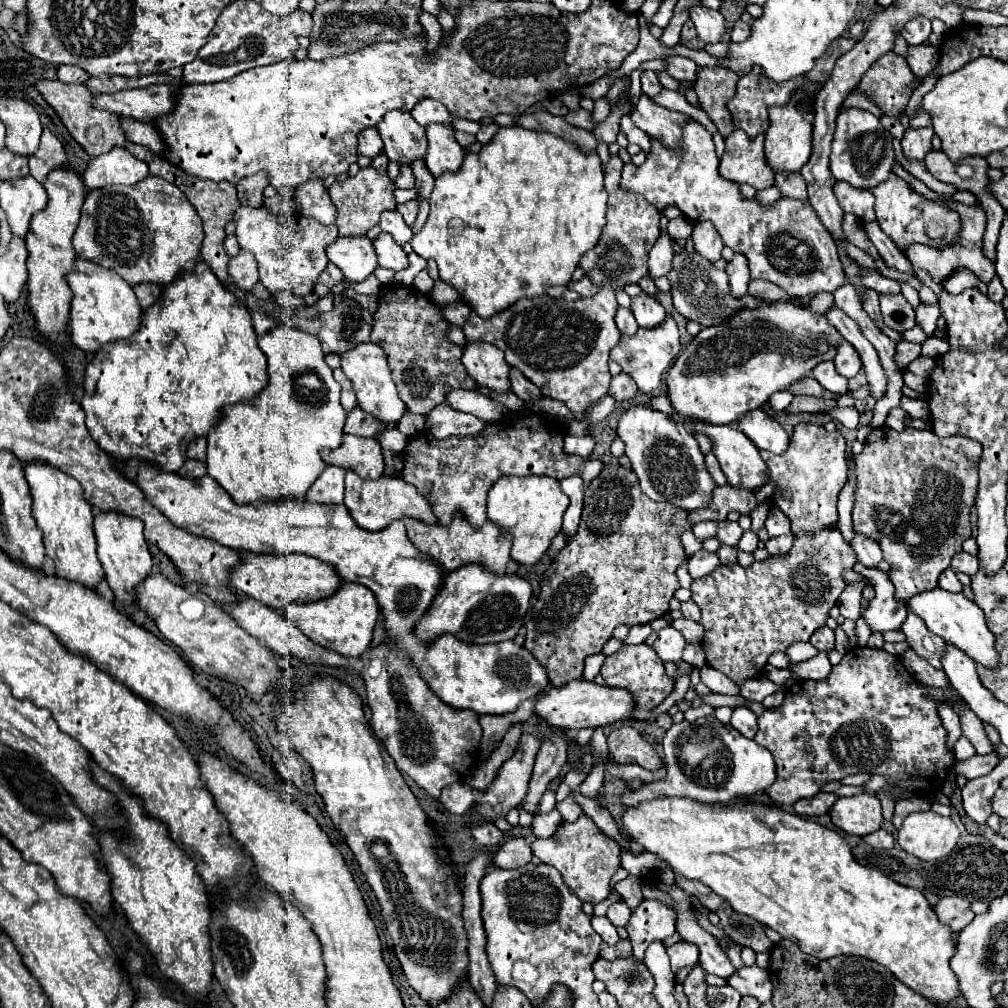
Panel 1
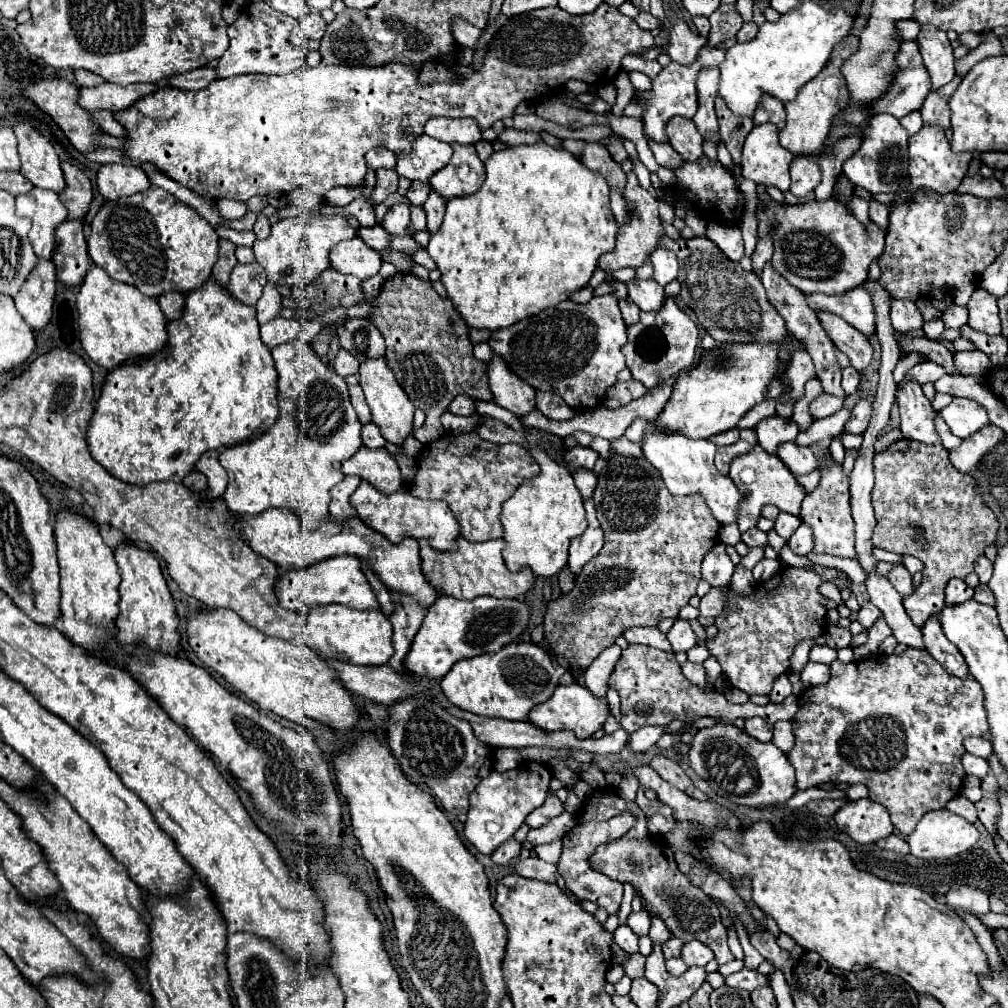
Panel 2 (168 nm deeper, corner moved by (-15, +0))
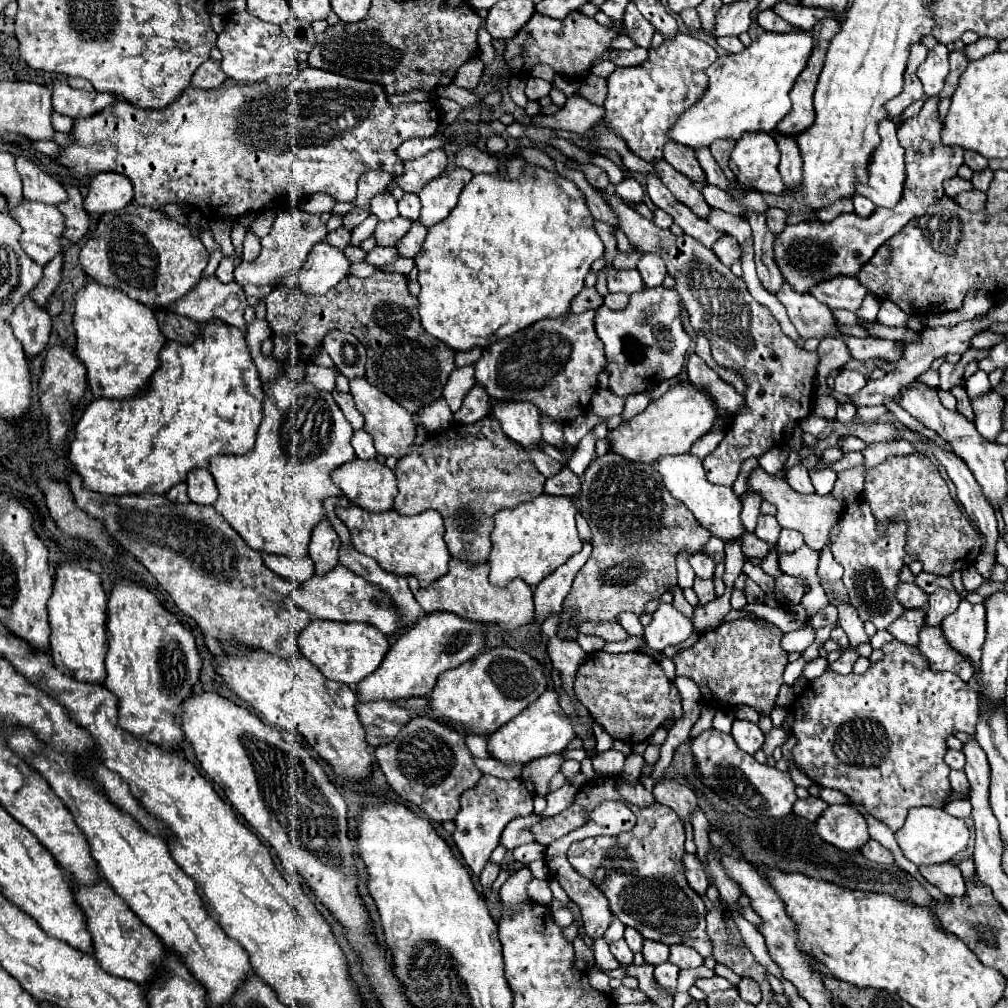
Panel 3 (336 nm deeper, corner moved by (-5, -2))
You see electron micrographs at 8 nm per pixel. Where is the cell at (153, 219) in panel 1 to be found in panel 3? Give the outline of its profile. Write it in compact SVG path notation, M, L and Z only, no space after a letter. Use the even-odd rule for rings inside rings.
M129 204L119 212L107 212L89 234L81 248L79 262L83 270L99 284L117 288L129 298L151 306L165 308L185 296L201 280L209 254L193 232L173 222L161 210Z

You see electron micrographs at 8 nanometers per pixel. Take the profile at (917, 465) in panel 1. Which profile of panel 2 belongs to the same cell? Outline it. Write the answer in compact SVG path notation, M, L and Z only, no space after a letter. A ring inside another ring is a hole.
M899 440L885 452L875 454L875 486L871 492L877 526L873 530L873 544L889 552L911 552L925 562L921 586L903 600L905 612L915 626L923 628L925 620L937 616L945 608L945 586L951 578L965 578L973 572L973 564L983 556L985 548L997 540L999 522L995 514L983 504L969 474L955 470L949 462L949 452L943 446L929 446L915 440Z

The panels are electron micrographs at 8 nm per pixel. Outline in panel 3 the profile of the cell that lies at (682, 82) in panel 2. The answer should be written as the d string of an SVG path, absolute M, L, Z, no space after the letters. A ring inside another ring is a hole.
M677 34L677 40L665 40L657 50L649 48L649 60L637 68L617 68L607 78L607 100L605 100L605 118L603 122L615 130L629 148L641 156L645 162L653 162L655 158L663 156L663 146L667 142L667 132L675 126L675 120L679 120L685 112L685 108L691 108L695 100L699 100L701 92L707 88L707 76L705 68L711 66L717 60L717 52L703 40L693 38L689 34Z

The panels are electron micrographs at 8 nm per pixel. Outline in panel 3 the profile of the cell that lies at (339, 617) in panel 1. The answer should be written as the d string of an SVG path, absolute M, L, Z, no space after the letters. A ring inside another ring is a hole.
M311 620L309 626L299 634L299 646L303 656L315 664L329 680L345 682L355 686L365 676L377 670L389 650L389 638L377 628L363 622L333 622L333 620Z

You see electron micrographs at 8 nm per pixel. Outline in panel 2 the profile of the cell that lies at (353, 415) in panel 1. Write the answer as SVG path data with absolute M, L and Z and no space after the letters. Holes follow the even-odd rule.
M373 422L363 426L363 434L361 436L363 436L363 446L367 446L367 448L383 448L385 446L385 438L381 436L379 428Z

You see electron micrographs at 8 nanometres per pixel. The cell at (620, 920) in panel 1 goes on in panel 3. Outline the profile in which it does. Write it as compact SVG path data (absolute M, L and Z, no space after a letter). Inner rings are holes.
M625 928L625 942L629 944L629 948L633 950L633 952L641 952L641 946L643 946L643 936L635 930L635 928Z

